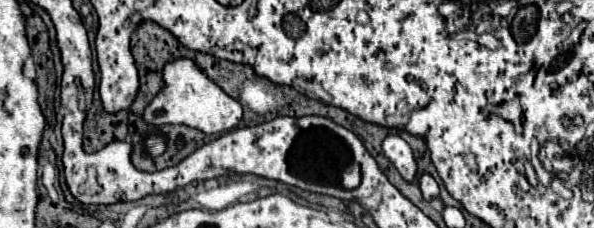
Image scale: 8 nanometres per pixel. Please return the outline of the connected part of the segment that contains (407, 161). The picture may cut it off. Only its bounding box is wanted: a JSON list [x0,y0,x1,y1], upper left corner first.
[384,135,416,181]

